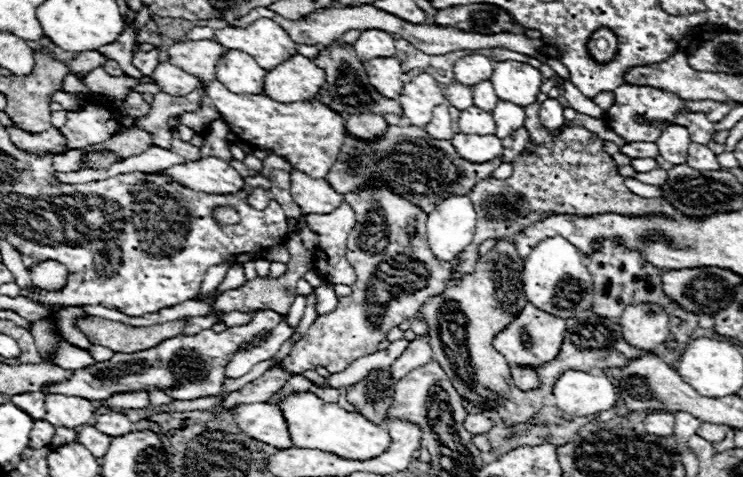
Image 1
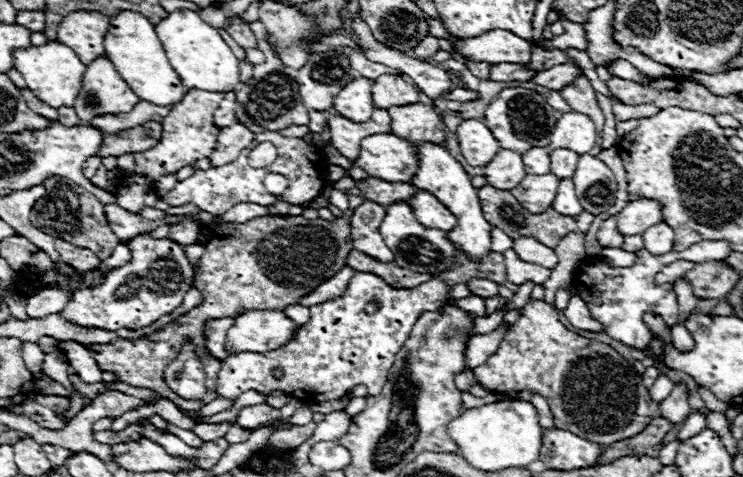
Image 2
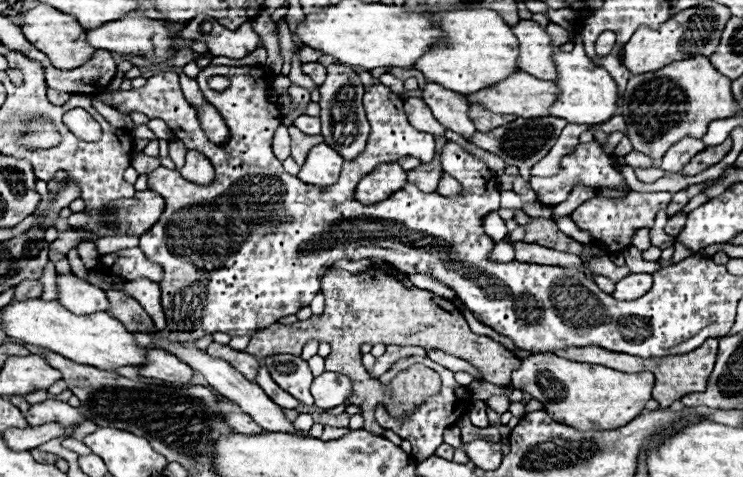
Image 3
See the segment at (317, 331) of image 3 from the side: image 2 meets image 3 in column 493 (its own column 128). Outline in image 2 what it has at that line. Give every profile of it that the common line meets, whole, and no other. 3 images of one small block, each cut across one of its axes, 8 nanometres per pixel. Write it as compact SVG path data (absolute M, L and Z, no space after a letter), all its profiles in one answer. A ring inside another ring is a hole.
M176 320L168 326L164 326L164 330L156 330L156 334L150 334L148 338L138 338L138 340L124 340L124 338L114 338L112 342L108 344L86 344L88 346L88 352L92 354L92 358L96 358L96 364L100 366L100 370L106 370L106 372L116 372L118 378L122 382L128 382L132 386L138 386L138 388L150 388L158 394L164 394L164 396L172 396L164 384L164 366L168 362L172 362L172 358L176 358L178 350L180 350L180 344L184 340L184 336L192 338L194 344L198 346L198 356L204 364L204 370L206 370L206 388L208 388L208 394L204 400L200 402L192 402L192 404L176 404L180 410L188 410L188 412L196 412L202 408L202 404L208 404L212 402L218 394L214 390L214 384L216 384L216 376L220 372L220 366L222 366L222 360L214 358L208 354L208 350L204 348L204 324L186 324L186 322L194 322L194 320Z

